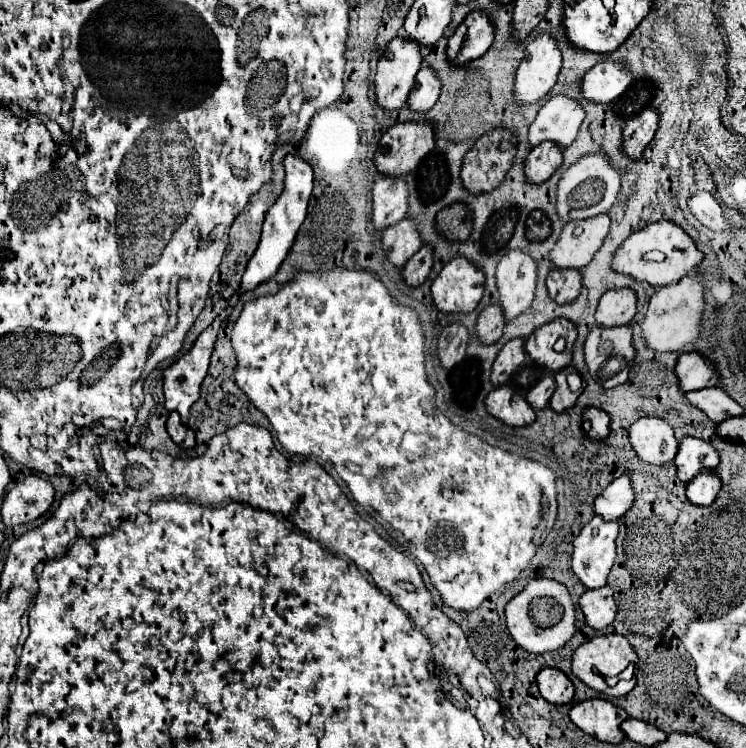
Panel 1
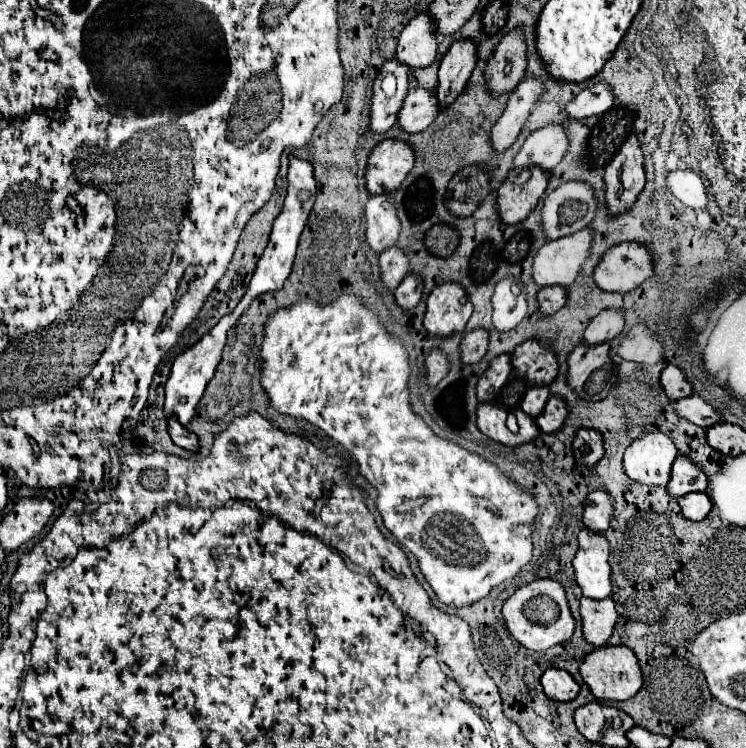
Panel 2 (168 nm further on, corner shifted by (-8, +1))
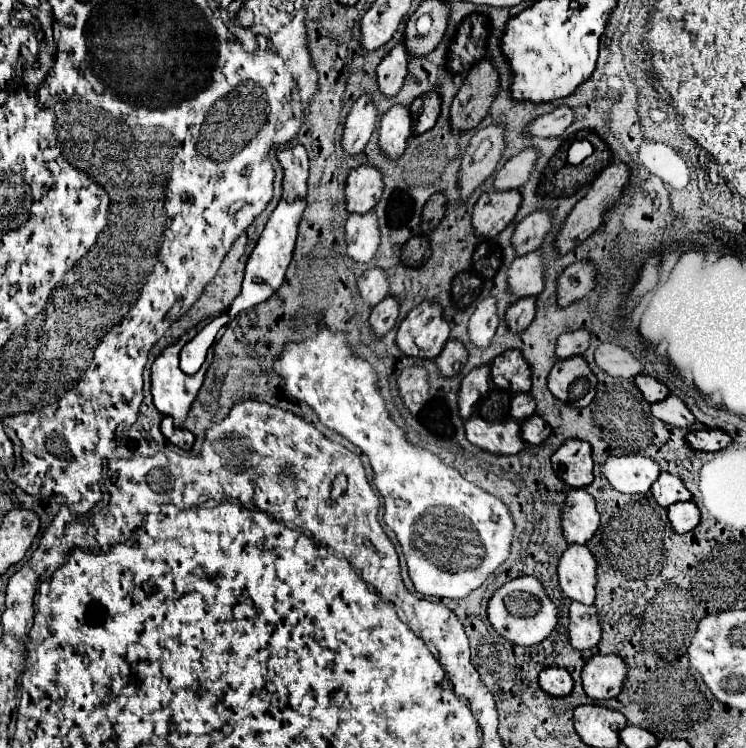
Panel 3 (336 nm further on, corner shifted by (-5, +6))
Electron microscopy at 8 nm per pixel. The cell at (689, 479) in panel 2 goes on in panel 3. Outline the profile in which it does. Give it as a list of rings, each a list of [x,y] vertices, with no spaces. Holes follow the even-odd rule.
[[[663,471],[659,475],[659,479],[653,483],[651,493],[661,507],[669,507],[677,501],[689,501],[691,499],[691,491],[685,487],[685,483],[677,475],[671,475],[667,471]]]

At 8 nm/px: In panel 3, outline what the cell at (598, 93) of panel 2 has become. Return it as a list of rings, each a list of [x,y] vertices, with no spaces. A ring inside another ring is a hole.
[[[557,107],[555,111],[537,117],[529,125],[529,133],[537,137],[557,137],[563,135],[565,129],[573,123],[575,111],[571,107]]]

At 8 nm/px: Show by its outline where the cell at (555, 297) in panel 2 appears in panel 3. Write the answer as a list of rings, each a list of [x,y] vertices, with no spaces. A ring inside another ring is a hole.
[[[521,297],[509,307],[505,319],[513,331],[521,331],[533,321],[537,313],[535,309],[537,309],[537,297]]]

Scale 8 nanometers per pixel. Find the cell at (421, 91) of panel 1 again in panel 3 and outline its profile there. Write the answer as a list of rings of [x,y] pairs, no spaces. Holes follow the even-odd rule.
[[[393,105],[381,119],[379,127],[381,149],[387,153],[387,157],[397,159],[405,151],[411,135],[413,135],[413,117],[409,107]]]

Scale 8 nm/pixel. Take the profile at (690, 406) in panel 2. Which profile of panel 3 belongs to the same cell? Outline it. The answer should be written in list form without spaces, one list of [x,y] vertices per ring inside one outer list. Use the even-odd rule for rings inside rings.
[[[669,395],[667,399],[651,405],[651,413],[657,419],[661,419],[669,425],[675,425],[675,427],[689,427],[691,423],[695,423],[695,417],[689,411],[689,407],[685,405],[685,401],[675,395]]]

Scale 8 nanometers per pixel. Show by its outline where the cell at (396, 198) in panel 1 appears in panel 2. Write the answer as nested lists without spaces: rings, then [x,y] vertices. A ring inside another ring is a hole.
[[[392,194],[370,196],[370,200],[364,206],[364,218],[366,218],[366,242],[376,254],[396,244],[400,234],[400,220],[394,210]]]

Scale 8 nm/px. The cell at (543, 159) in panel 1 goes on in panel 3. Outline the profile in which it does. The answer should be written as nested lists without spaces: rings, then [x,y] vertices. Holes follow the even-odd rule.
[[[519,189],[487,191],[479,197],[473,209],[473,227],[477,235],[495,237],[501,233],[517,215],[523,195]]]

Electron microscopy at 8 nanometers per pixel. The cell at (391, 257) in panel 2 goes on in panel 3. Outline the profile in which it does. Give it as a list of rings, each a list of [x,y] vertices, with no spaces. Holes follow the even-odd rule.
[[[369,267],[357,279],[357,287],[361,291],[361,297],[369,305],[377,305],[389,293],[389,277],[387,277],[387,273],[381,267]]]

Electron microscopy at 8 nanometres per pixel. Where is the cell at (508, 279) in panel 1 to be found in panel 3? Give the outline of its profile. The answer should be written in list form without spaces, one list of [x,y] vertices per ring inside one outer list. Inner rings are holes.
[[[497,297],[483,299],[469,321],[471,341],[477,347],[487,347],[489,341],[493,339],[499,323],[501,323],[501,317],[497,315]]]

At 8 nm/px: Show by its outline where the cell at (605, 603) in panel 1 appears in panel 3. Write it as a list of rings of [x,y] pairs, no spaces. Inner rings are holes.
[[[573,601],[569,609],[569,639],[575,649],[593,649],[601,639],[601,625],[595,605]]]

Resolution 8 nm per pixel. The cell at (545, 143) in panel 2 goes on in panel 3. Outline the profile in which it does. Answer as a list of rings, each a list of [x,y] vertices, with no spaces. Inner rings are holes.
[[[527,147],[519,155],[511,157],[497,173],[495,173],[495,183],[493,187],[497,191],[505,189],[519,189],[525,185],[529,179],[531,171],[535,169],[535,163],[539,159],[539,149],[537,147]]]

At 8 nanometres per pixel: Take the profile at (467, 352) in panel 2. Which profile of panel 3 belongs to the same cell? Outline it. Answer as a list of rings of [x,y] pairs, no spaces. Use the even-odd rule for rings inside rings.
[[[449,339],[435,361],[437,361],[437,367],[439,367],[441,375],[453,377],[467,363],[467,357],[469,357],[469,353],[467,353],[465,345],[461,341],[457,341],[457,339]]]

